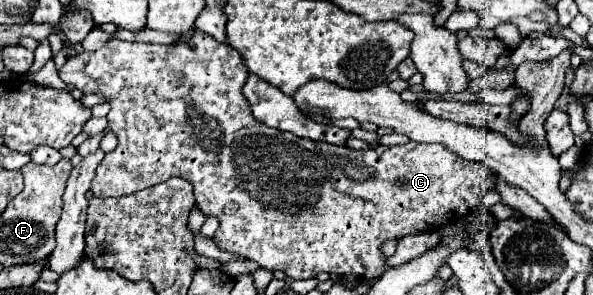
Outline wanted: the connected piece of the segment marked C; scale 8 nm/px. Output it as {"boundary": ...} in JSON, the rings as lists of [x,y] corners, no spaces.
{"boundary":[[[196,31],[194,37],[188,43],[178,43],[178,45],[156,45],[156,43],[128,43],[120,39],[112,39],[106,49],[99,49],[94,52],[83,51],[66,61],[66,65],[60,69],[60,77],[66,85],[72,85],[80,89],[82,93],[94,93],[106,97],[106,103],[110,103],[110,113],[106,115],[108,119],[108,129],[118,137],[118,147],[108,153],[102,163],[96,167],[96,175],[92,179],[92,193],[96,197],[120,197],[128,193],[136,193],[140,189],[148,189],[156,183],[168,181],[170,177],[182,177],[192,183],[194,195],[196,195],[196,205],[206,213],[206,215],[216,215],[220,219],[220,227],[214,233],[216,241],[224,249],[232,249],[234,253],[240,253],[242,257],[256,261],[260,267],[270,269],[270,271],[284,271],[286,277],[292,279],[310,279],[316,277],[318,273],[334,273],[334,275],[358,275],[366,279],[378,279],[386,271],[386,257],[382,255],[382,245],[386,241],[398,241],[400,237],[406,235],[416,235],[416,233],[430,233],[436,231],[444,225],[456,223],[460,217],[468,215],[476,205],[480,205],[480,199],[486,191],[494,187],[492,181],[488,181],[490,169],[486,165],[480,165],[476,161],[466,161],[456,157],[452,151],[448,151],[442,145],[424,145],[424,143],[406,143],[406,145],[394,145],[394,147],[368,147],[368,149],[350,149],[350,147],[340,147],[340,145],[328,145],[312,139],[302,139],[292,133],[284,133],[280,129],[272,129],[252,117],[250,105],[242,95],[244,81],[248,77],[248,69],[244,69],[244,61],[240,53],[236,53],[230,45],[216,41],[212,35],[206,35],[202,31]]]}

